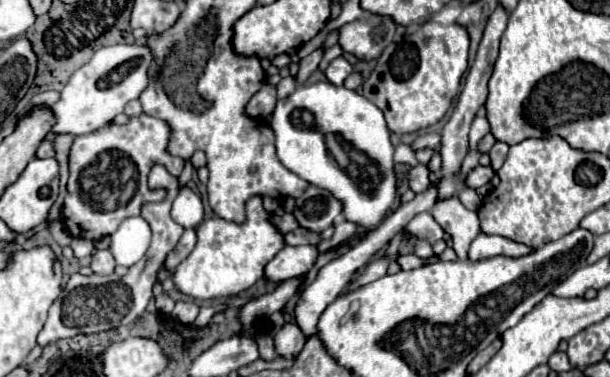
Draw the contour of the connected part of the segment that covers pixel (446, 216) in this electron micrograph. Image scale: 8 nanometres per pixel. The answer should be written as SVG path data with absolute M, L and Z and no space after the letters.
M455 196L455 198L449 198L447 202L435 202L435 206L431 208L431 216L451 236L457 258L467 260L469 244L481 232L477 212L467 210Z

